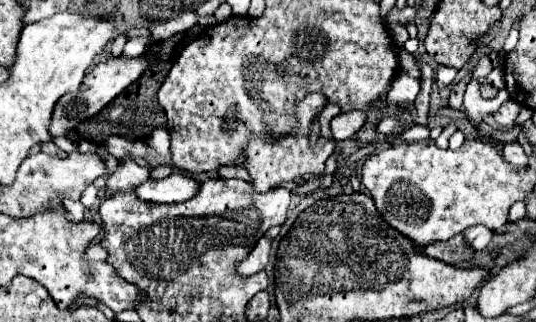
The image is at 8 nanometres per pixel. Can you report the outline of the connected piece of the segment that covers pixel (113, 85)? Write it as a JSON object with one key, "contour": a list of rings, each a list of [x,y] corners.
{"contour":[[[141,55],[135,59],[127,59],[127,57],[109,57],[101,63],[97,63],[85,77],[81,83],[81,89],[77,91],[77,95],[63,95],[53,111],[53,121],[51,121],[51,135],[67,135],[75,125],[79,125],[81,121],[97,115],[109,101],[113,101],[121,91],[125,91],[131,83],[135,83],[147,69],[151,67],[151,61]]]}

